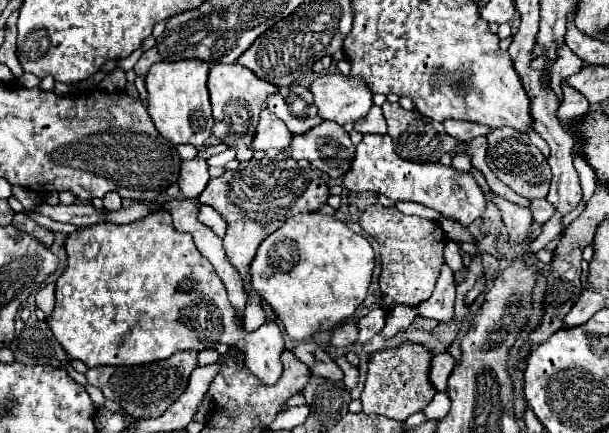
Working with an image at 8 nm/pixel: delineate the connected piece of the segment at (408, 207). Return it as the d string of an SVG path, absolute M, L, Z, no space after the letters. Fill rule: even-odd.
M398 202L396 208L402 210L402 214L414 214L414 216L428 218L428 220L434 220L434 222L440 220L440 214L438 214L436 210L426 208L426 206L422 206L422 204L416 204L416 202Z

